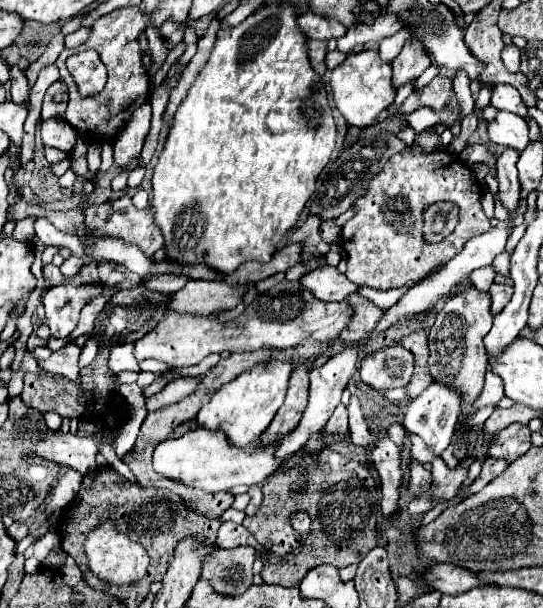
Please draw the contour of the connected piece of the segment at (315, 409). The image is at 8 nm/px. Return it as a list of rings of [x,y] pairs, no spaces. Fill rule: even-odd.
[[[359,343],[345,345],[345,347],[343,347],[339,353],[335,353],[323,367],[309,371],[309,379],[311,379],[311,383],[309,383],[309,403],[307,403],[307,407],[305,407],[305,413],[303,413],[299,425],[297,425],[289,435],[285,435],[285,437],[279,441],[279,445],[277,445],[277,459],[287,459],[287,457],[295,455],[297,451],[301,451],[301,449],[305,447],[307,439],[309,439],[311,435],[319,433],[319,431],[327,425],[327,421],[329,421],[329,417],[333,415],[335,407],[341,403],[341,393],[343,393],[343,389],[347,387],[349,379],[355,375],[357,367],[359,367],[359,361],[361,361],[361,359],[359,359],[359,349],[361,349]]]

